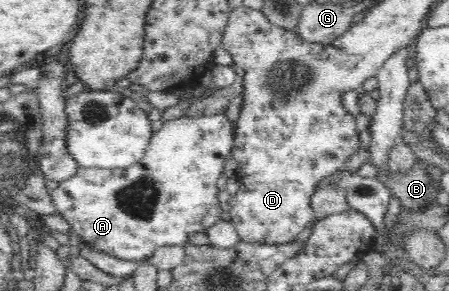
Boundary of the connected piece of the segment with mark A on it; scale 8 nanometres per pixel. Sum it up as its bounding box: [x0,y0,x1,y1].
[48,114,233,259]

